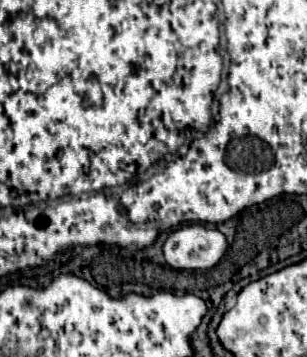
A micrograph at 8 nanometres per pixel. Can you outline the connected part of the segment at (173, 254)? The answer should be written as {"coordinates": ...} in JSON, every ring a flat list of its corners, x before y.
{"coordinates":[[196,223,196,225,186,225,176,231,170,231,162,245,162,251,168,265,174,269,210,269,220,261,226,247,228,243,218,229,206,229,204,225]]}

